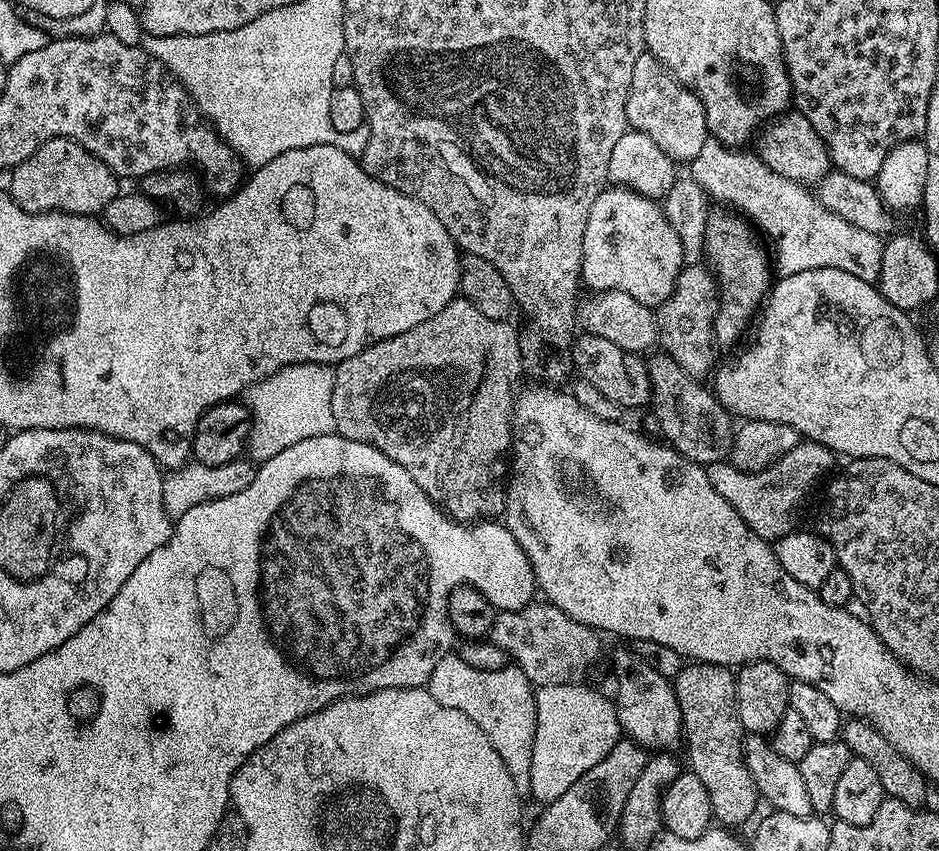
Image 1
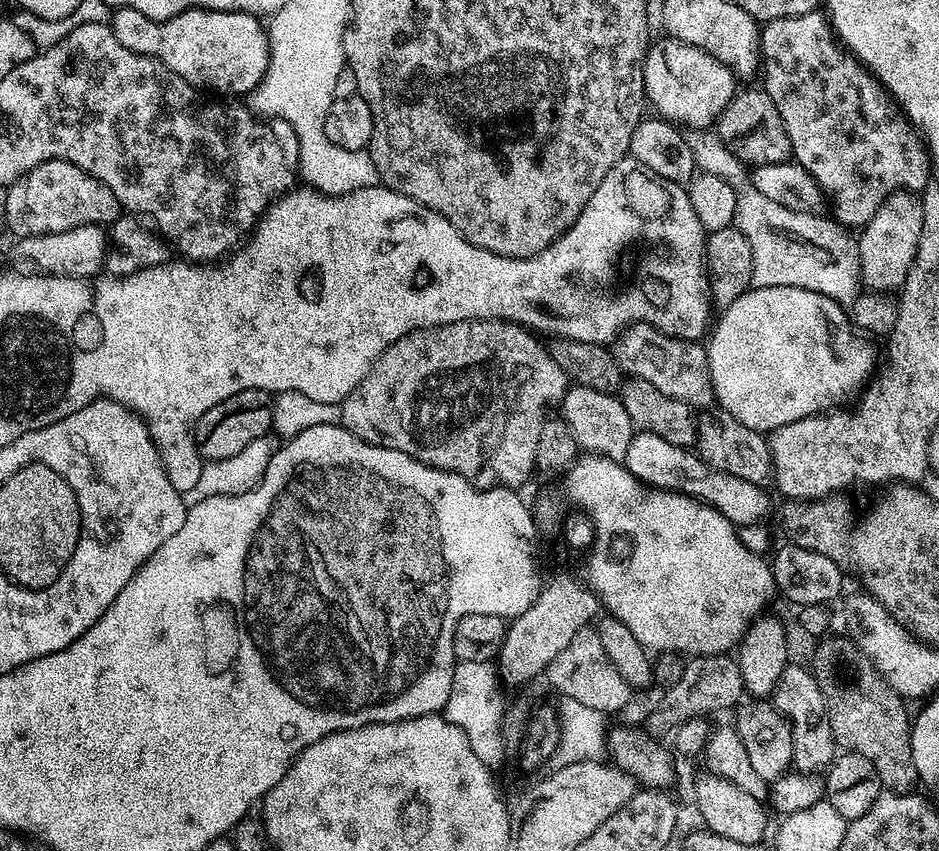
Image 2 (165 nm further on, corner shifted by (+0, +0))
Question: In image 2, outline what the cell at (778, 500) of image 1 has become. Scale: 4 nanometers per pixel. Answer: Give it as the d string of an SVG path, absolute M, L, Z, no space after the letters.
M640 430L633 433L624 464L645 484L655 488L667 488L669 491L682 491L703 500L738 528L753 527L762 522L760 520L770 510L770 498L765 487L752 483L748 479L715 470L693 476L686 462L689 456L690 458L692 456L689 449L678 448L676 444L666 441L660 435Z

